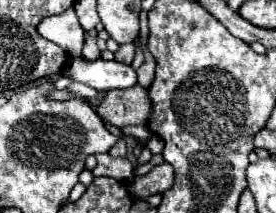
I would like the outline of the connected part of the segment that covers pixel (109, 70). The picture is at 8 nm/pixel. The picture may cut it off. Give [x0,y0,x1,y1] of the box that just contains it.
[55,57,137,91]

